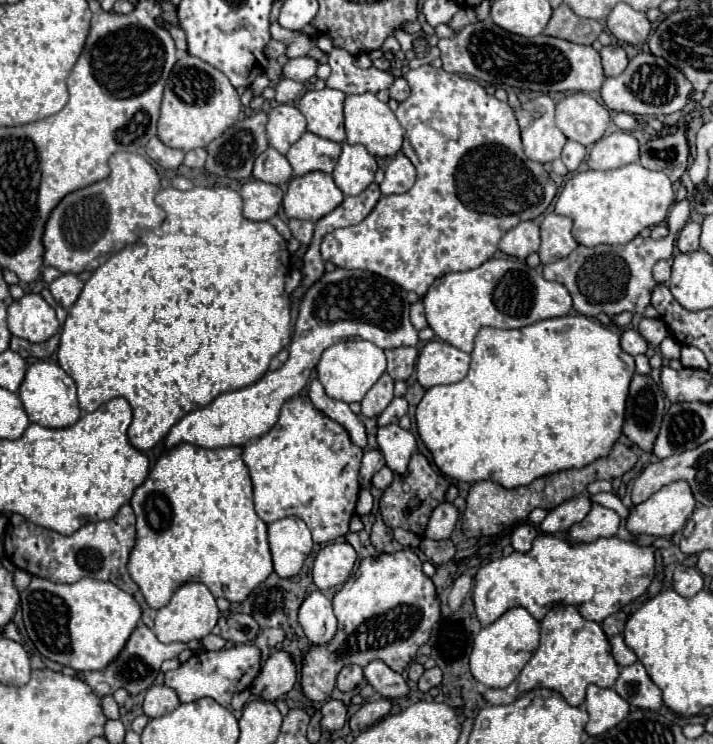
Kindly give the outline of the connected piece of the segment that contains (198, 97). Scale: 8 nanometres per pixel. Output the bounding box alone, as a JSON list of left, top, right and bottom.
[157,56,241,150]

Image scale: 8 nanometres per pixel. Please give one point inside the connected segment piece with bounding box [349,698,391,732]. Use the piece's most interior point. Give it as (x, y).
(370, 712)

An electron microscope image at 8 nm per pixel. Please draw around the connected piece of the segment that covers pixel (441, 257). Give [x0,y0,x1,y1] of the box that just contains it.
[321,64,557,298]

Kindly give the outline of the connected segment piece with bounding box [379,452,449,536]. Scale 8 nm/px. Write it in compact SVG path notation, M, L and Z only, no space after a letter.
M415 452L411 456L409 470L405 472L405 476L395 476L393 484L381 496L379 510L381 510L383 522L389 528L405 528L417 536L423 536L433 508L437 508L445 500L447 488L449 488L447 478L443 474L435 472L423 454Z

